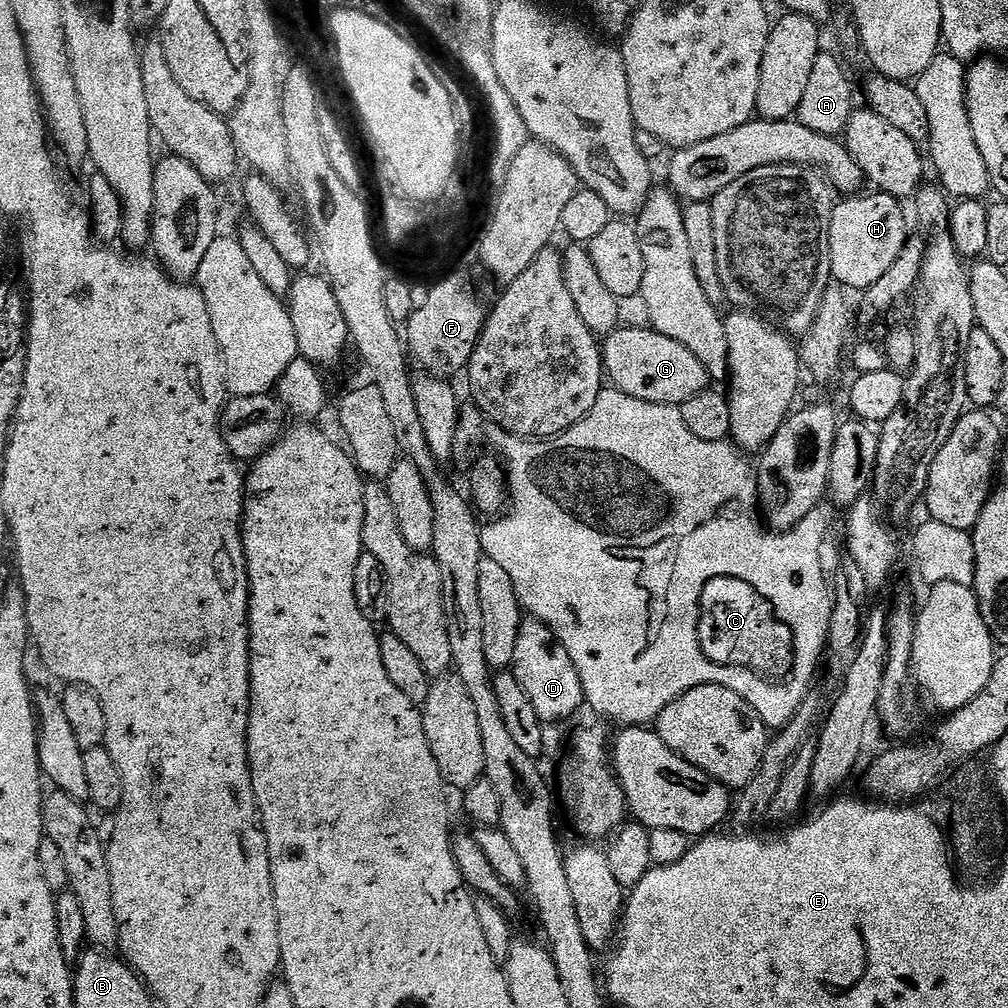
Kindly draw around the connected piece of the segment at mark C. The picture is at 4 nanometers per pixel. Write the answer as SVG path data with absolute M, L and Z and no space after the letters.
M710 578L710 582L706 582L702 586L702 598L694 601L695 607L700 613L700 622L698 631L701 641L708 642L712 640L712 660L716 664L729 664L735 666L737 662L748 662L756 668L762 668L770 674L778 674L782 669L782 660L779 655L772 653L772 648L779 649L789 637L788 628L779 628L780 624L772 620L766 600L752 588L746 586L742 582L736 580L728 580L726 578Z

